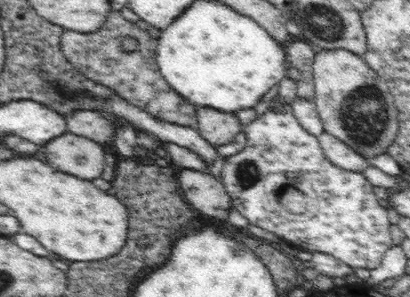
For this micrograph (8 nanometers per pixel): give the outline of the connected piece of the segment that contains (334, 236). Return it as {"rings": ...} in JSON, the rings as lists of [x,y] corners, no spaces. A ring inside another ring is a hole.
{"rings":[[[287,103],[281,110],[267,109],[266,112],[258,115],[255,120],[244,126],[242,131],[246,134],[248,145],[241,150],[241,152],[233,154],[233,156],[226,157],[222,165],[223,170],[221,182],[223,183],[227,194],[229,194],[232,198],[232,204],[234,207],[245,218],[247,218],[250,223],[256,224],[259,228],[263,228],[263,230],[273,232],[273,234],[276,234],[281,240],[291,243],[292,246],[296,247],[298,250],[305,250],[312,253],[321,252],[330,254],[353,268],[372,269],[377,268],[382,263],[385,251],[389,250],[389,248],[393,246],[393,240],[391,239],[391,235],[389,235],[390,223],[389,218],[387,217],[387,208],[383,208],[381,204],[379,204],[379,198],[377,198],[377,196],[373,193],[373,186],[370,185],[362,172],[340,169],[337,165],[333,165],[333,162],[329,161],[319,144],[318,137],[315,137],[313,134],[310,134],[307,130],[303,129],[303,126],[301,126],[301,124],[297,121],[297,118],[293,115],[293,111],[289,103]],[[283,186],[293,186],[301,190],[301,192],[305,193],[305,195],[311,196],[311,206],[307,208],[307,212],[303,212],[303,214],[289,214],[289,216],[285,216],[285,210],[279,210],[279,206],[277,206],[277,194],[279,194],[279,190],[281,190]]]}

